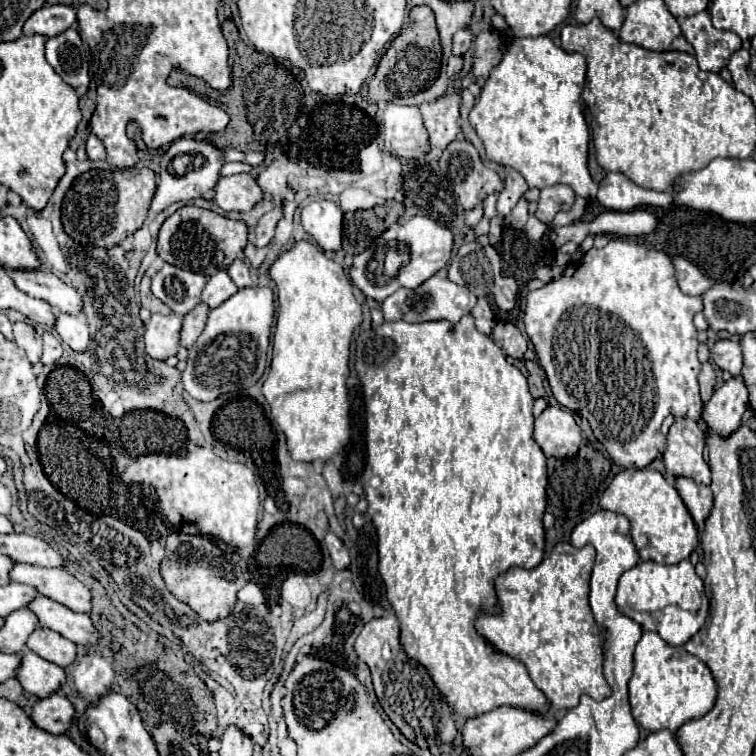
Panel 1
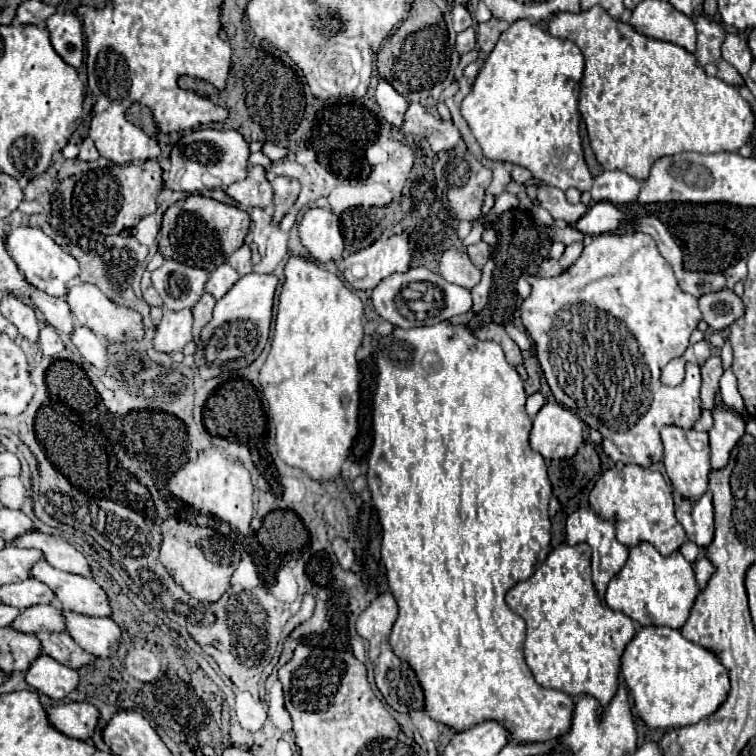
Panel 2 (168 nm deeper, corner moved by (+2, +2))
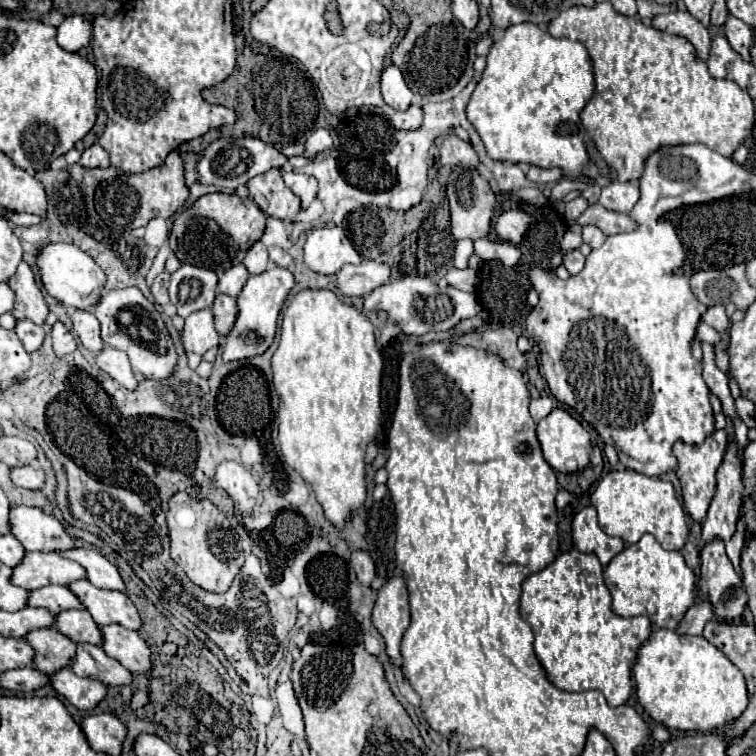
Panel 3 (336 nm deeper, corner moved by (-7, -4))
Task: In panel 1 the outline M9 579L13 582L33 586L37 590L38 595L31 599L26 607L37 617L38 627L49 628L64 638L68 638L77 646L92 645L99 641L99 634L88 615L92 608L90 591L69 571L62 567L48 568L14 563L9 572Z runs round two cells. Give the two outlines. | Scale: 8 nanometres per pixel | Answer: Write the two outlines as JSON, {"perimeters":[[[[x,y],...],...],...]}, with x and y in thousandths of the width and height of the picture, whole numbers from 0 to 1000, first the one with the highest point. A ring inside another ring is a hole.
{"perimeters":[[[[19,745],[12,757],[12,766],[44,775],[50,787],[67,791],[97,810],[118,811],[122,804],[116,776],[82,750],[63,751]]],[[[53,787],[41,792],[34,803],[49,816],[50,829],[65,831],[102,854],[131,848],[131,839],[116,811],[97,810],[83,799]]]]}

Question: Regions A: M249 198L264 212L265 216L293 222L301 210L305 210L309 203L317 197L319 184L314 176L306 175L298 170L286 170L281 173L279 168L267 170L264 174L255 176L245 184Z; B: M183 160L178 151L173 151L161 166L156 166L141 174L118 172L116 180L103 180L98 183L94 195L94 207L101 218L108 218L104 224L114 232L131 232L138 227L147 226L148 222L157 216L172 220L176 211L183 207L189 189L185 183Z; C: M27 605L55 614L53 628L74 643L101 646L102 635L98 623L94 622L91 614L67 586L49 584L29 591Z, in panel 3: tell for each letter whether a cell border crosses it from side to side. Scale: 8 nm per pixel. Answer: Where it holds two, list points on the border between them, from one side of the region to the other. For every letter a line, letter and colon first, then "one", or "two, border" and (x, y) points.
A: two, border (281, 173), (280, 175), (285, 185), (300, 201), (301, 209)
B: one
C: two, border (83, 607), (63, 609), (55, 614)

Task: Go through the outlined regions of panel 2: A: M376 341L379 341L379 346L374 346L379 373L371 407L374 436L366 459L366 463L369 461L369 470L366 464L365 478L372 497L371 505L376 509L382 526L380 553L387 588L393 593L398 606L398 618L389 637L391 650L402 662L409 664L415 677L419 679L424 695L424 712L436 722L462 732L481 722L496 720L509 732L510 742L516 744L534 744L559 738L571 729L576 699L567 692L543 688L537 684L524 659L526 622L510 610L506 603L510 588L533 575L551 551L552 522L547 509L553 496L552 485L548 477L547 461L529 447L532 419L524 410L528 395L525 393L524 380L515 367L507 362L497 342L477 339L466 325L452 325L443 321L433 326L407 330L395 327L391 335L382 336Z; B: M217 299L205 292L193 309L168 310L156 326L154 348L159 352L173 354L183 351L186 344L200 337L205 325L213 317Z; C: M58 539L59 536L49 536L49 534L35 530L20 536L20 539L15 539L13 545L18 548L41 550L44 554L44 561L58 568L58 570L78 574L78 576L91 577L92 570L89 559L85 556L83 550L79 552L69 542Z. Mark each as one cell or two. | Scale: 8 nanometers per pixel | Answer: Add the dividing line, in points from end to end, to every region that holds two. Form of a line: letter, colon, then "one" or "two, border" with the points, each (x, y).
A: one
B: two, border (192, 309), (193, 322), (191, 328), (195, 339)
C: one

